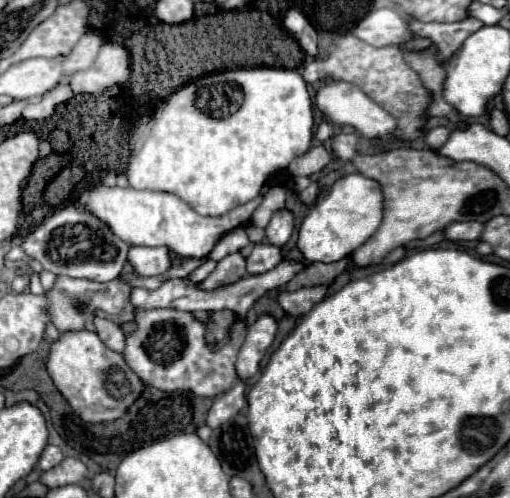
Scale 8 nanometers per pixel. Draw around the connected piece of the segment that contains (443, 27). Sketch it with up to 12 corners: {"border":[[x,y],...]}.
{"border":[[472,17],[458,23],[408,25],[418,37],[438,45],[436,59],[446,63],[470,33],[484,23]]}

